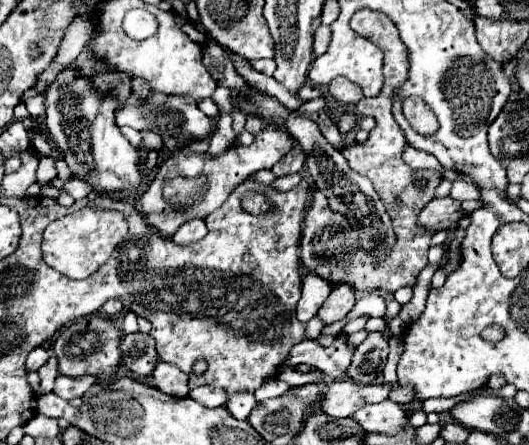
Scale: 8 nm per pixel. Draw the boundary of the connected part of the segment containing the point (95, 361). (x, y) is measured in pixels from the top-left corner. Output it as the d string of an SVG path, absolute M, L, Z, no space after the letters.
M90 316L72 322L70 326L66 326L66 330L58 334L54 342L58 372L70 378L78 378L84 374L96 378L112 378L118 372L118 364L120 364L120 340L122 340L122 332L112 322L100 316Z

